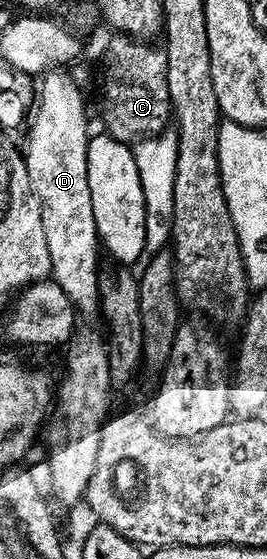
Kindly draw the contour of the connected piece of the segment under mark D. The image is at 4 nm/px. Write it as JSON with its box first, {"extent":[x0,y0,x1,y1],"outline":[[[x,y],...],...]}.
{"extent":[24,70,100,313],"outline":[[[50,70],[41,77],[40,83],[36,88],[36,107],[33,109],[32,115],[28,120],[28,128],[30,124],[30,137],[26,140],[26,148],[24,147],[24,159],[26,161],[26,169],[28,170],[28,178],[32,182],[32,190],[36,194],[36,198],[40,202],[40,210],[42,211],[42,221],[44,222],[44,238],[48,238],[48,258],[50,259],[50,276],[54,283],[60,286],[60,290],[64,290],[66,297],[70,299],[71,304],[79,313],[90,312],[99,307],[98,303],[98,278],[100,275],[100,267],[98,268],[98,252],[100,256],[100,241],[98,239],[98,231],[96,230],[96,222],[92,214],[92,194],[88,190],[88,162],[86,161],[86,146],[88,143],[88,131],[86,132],[86,108],[82,105],[82,100],[77,96],[75,85],[72,83],[69,75],[61,76],[58,70]]]}

